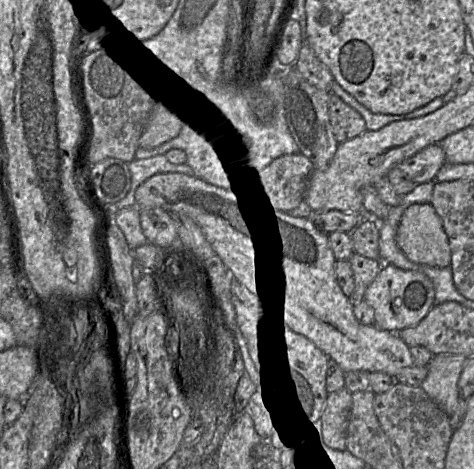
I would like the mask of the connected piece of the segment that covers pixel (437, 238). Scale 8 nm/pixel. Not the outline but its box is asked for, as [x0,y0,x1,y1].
[395,203,451,268]

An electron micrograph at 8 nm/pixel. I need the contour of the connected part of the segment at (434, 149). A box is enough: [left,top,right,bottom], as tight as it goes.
[395,143,446,184]

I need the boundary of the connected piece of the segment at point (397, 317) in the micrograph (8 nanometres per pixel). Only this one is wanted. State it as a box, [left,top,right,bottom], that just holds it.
[363,264,434,332]

